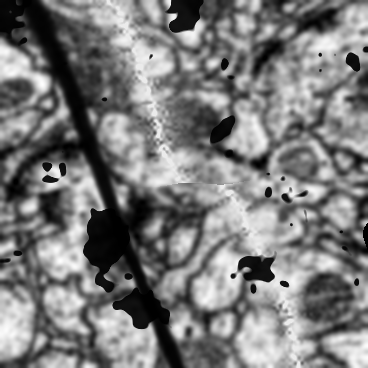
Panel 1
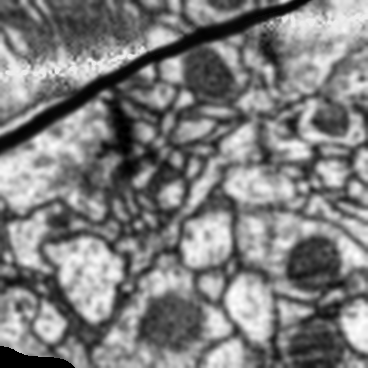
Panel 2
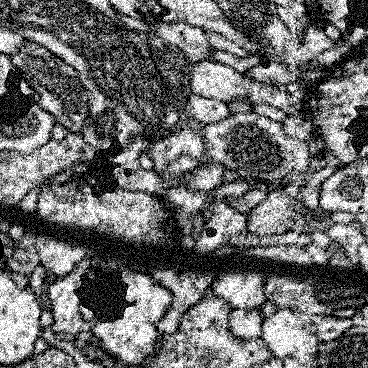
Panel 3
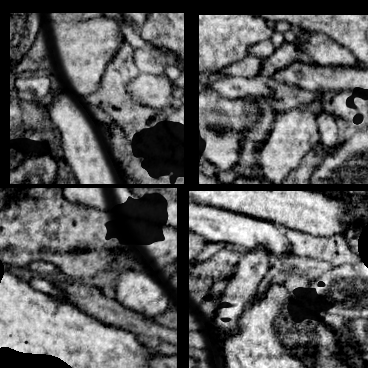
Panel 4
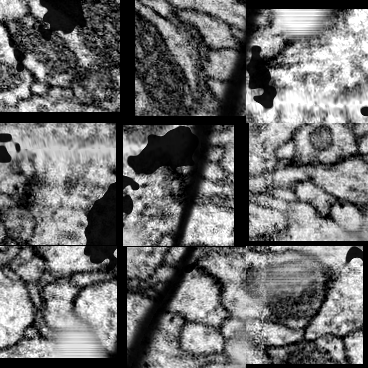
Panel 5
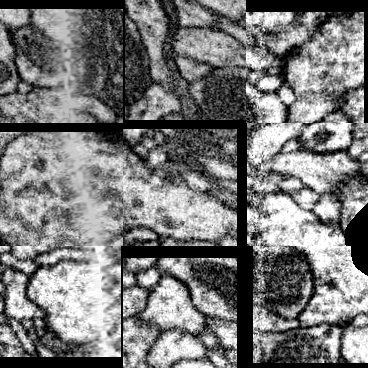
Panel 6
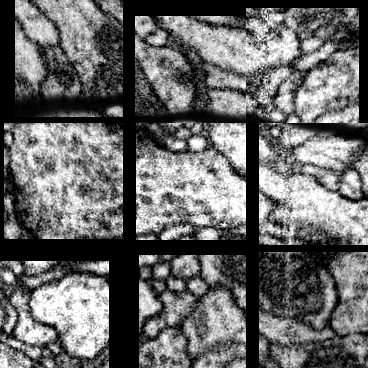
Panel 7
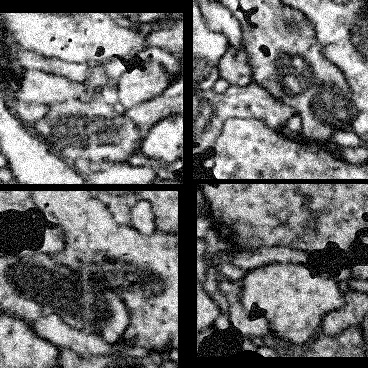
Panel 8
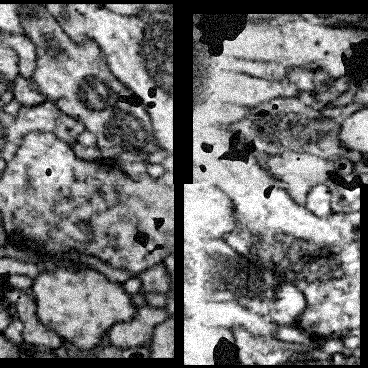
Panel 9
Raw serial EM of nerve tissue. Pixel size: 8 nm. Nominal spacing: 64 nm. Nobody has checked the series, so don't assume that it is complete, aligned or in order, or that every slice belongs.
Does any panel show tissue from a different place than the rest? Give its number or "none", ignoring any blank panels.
4

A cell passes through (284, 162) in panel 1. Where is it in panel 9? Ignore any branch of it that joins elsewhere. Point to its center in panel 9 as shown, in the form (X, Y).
(364, 133)

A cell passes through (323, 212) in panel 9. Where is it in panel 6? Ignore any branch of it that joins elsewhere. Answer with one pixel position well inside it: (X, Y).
(328, 209)

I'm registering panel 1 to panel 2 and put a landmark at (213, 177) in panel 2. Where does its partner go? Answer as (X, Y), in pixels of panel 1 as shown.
(223, 234)

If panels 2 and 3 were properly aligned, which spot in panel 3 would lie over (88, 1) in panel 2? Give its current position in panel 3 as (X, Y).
(120, 51)

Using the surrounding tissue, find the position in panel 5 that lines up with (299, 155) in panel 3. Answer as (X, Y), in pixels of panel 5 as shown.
(262, 116)

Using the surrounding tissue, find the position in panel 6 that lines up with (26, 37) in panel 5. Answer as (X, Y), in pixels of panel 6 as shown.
(19, 38)

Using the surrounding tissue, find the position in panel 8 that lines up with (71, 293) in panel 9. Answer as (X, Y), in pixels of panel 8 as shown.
(280, 282)

